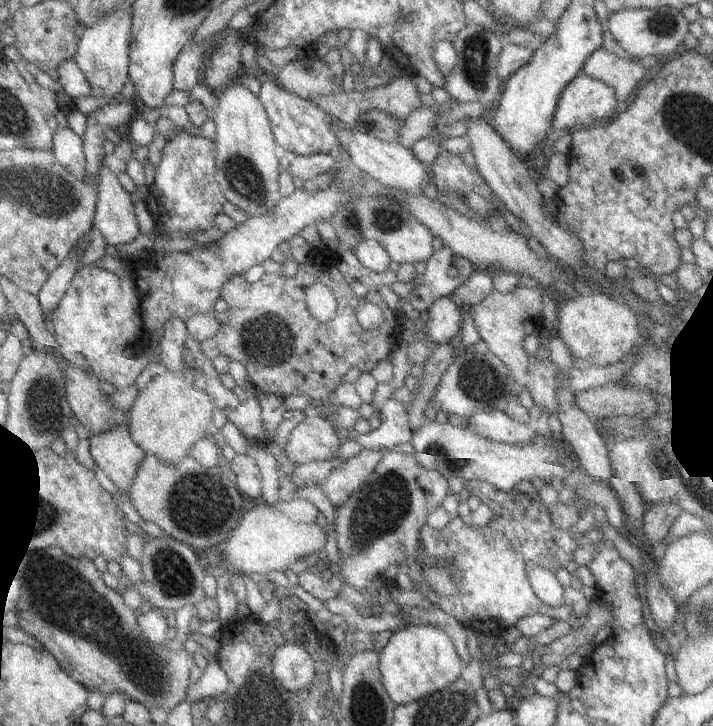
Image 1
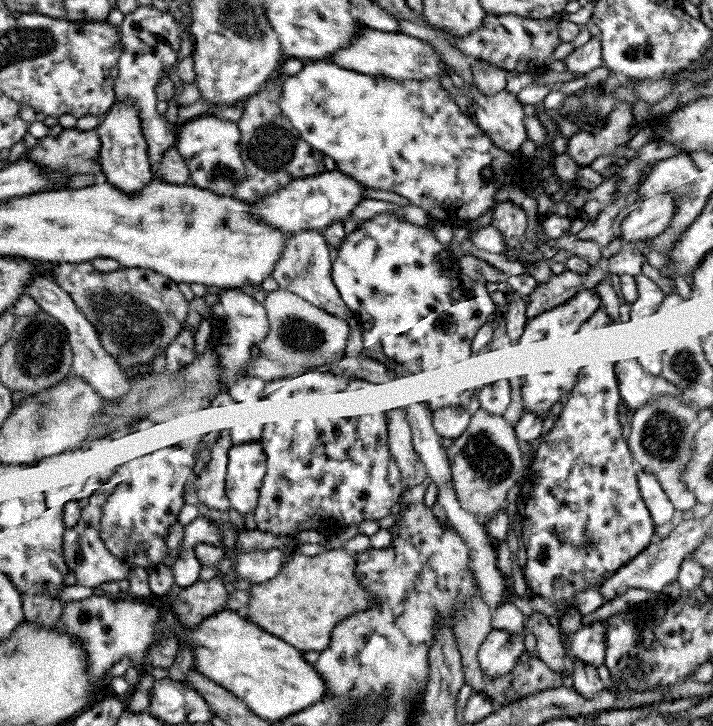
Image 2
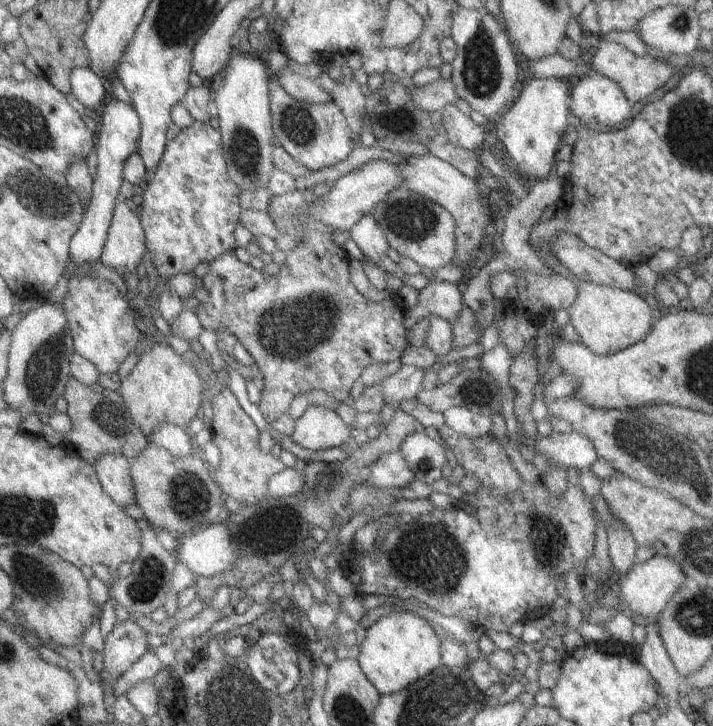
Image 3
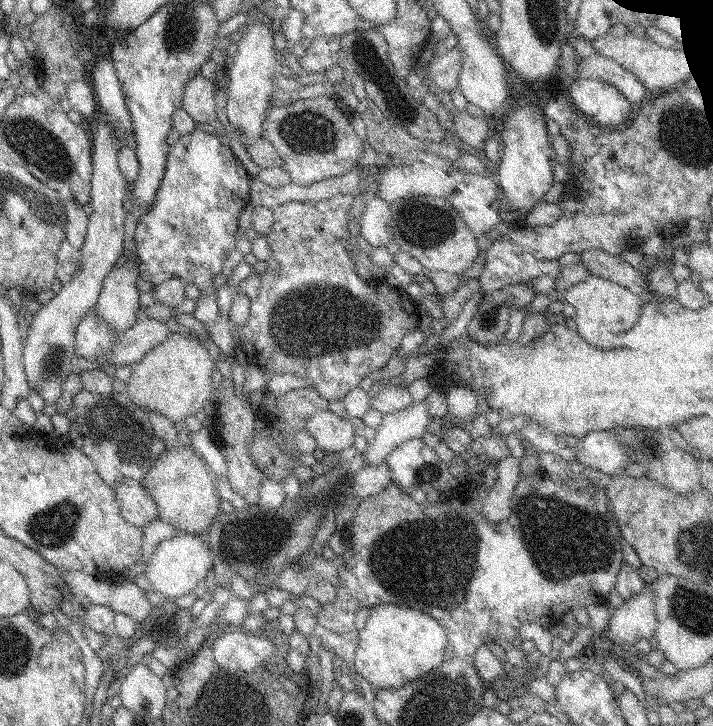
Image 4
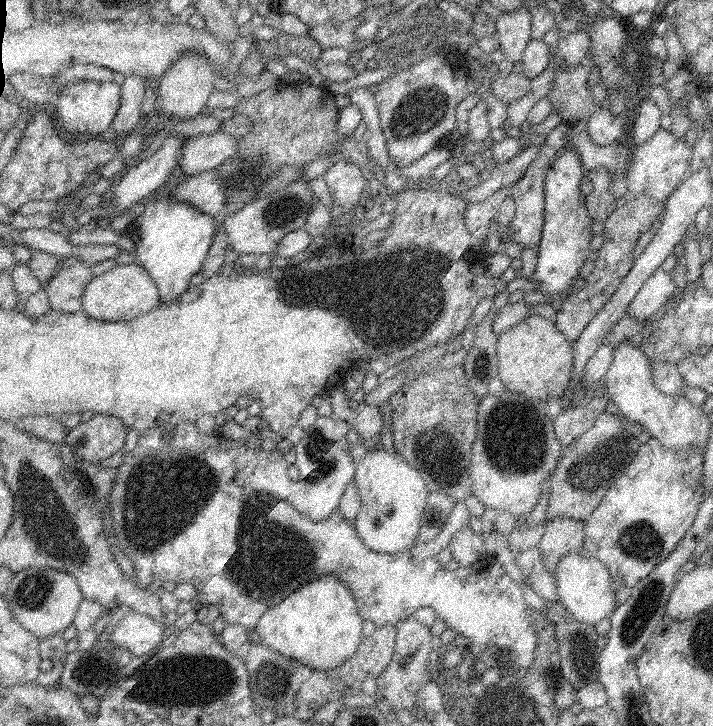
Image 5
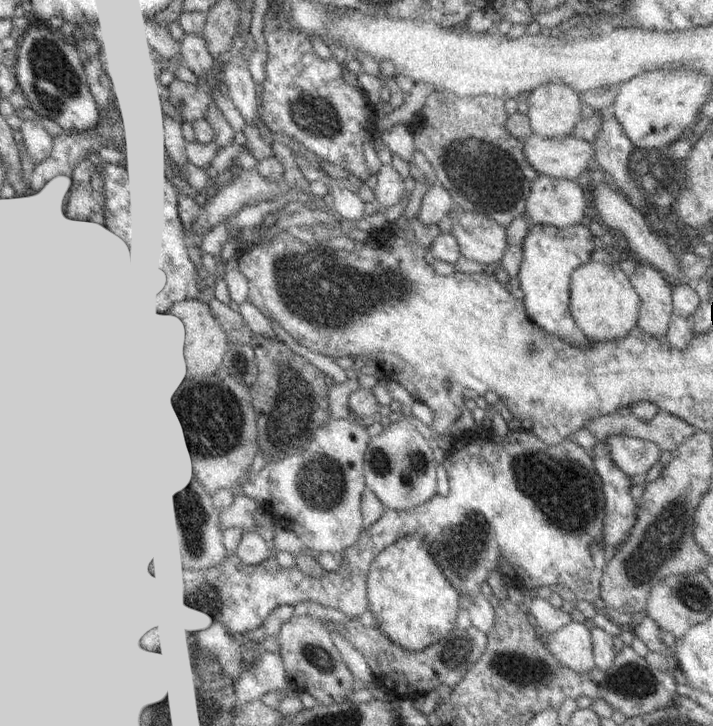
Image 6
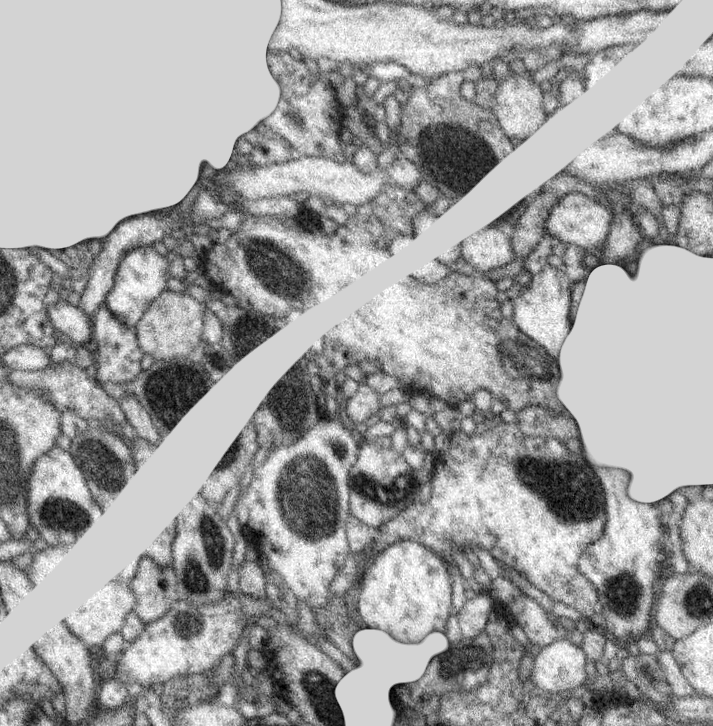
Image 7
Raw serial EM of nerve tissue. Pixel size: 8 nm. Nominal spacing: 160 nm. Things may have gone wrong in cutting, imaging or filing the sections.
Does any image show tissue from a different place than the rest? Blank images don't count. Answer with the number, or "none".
2

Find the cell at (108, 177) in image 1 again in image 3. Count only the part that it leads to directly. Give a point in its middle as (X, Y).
(124, 246)

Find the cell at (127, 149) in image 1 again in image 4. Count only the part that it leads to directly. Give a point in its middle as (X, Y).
(11, 223)

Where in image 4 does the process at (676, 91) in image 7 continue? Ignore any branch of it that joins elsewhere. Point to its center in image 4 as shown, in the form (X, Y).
(601, 103)

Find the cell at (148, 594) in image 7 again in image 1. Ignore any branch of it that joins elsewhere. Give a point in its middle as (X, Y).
(113, 450)

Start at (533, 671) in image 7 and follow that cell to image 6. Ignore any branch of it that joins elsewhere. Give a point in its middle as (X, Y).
(571, 647)

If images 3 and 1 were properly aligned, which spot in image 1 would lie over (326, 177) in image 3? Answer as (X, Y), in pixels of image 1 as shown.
(316, 175)

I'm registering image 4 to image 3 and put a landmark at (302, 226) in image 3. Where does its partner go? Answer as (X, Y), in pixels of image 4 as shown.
(309, 232)

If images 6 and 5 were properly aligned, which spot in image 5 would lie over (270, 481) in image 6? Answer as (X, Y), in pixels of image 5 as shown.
(453, 492)

